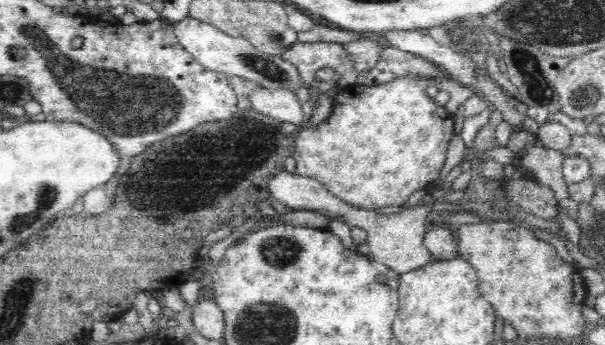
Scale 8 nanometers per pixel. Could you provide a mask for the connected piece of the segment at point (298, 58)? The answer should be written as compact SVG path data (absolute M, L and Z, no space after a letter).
M297 41L281 56L287 62L299 67L299 73L308 86L321 88L321 84L315 84L315 74L321 68L332 68L335 73L341 75L338 83L341 87L355 85L358 78L349 52L339 43Z

